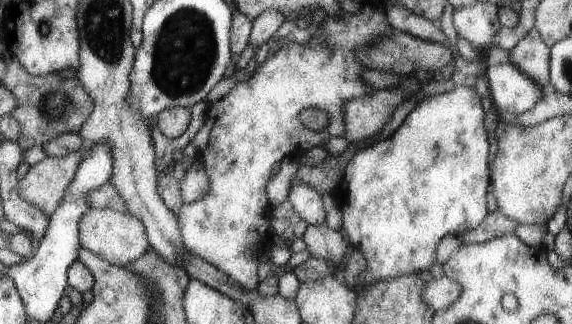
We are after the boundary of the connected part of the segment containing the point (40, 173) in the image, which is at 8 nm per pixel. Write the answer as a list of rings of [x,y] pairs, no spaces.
[[[84,141],[78,151],[64,157],[47,156],[32,166],[18,182],[17,190],[21,198],[34,204],[49,219],[91,146],[91,141]]]

